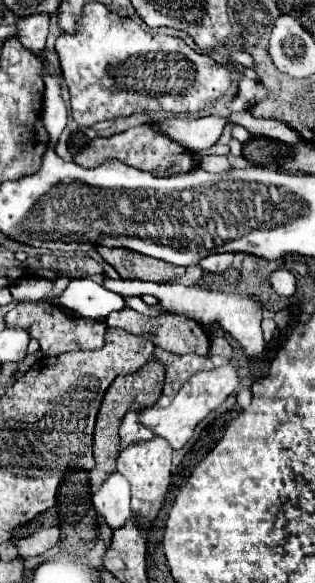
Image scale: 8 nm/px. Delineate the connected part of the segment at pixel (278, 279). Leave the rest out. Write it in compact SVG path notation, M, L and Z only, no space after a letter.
M284 268L274 270L270 274L270 284L272 284L274 292L278 296L284 296L284 298L288 298L288 296L292 296L296 292L296 278L294 278L294 274L290 270L284 270Z

